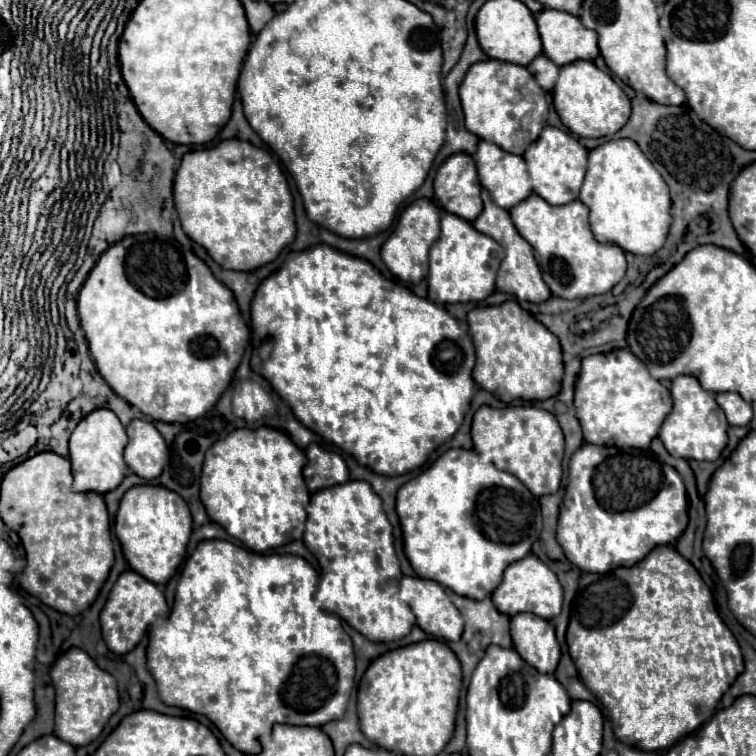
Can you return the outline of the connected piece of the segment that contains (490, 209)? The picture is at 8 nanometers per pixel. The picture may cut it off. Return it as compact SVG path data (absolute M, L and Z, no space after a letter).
M482 190L482 202L484 202L484 210L472 222L472 226L478 232L482 232L482 234L486 234L490 238L496 238L496 242L504 248L504 260L502 260L498 276L496 276L496 290L514 294L518 300L528 300L528 302L536 302L536 304L548 300L550 298L550 290L548 290L548 286L542 280L542 272L540 272L538 262L536 262L536 258L532 254L532 246L516 232L508 210L500 208L498 204L494 204L494 200L490 198L490 194L486 190Z

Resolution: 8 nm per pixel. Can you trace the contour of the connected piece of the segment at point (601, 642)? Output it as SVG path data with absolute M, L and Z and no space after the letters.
M674 546L654 548L644 560L640 560L640 564L634 564L630 568L616 568L616 570L606 572L606 574L582 574L580 590L578 590L578 594L574 598L574 604L572 604L572 636L570 636L570 624L568 624L566 640L568 640L570 656L572 656L572 660L578 668L578 674L580 674L582 682L596 694L596 698L606 708L606 712L612 720L616 738L620 742L632 746L632 748L640 748L640 750L646 750L646 752L668 750L674 742L678 742L680 738L692 734L704 722L708 722L712 718L712 714L716 712L722 694L730 688L730 684L736 680L736 676L744 670L744 660L742 660L740 646L738 646L736 638L732 636L732 632L722 622L722 618L718 616L718 612L714 608L714 598L712 598L710 588L704 584L698 570L686 558L682 558L676 552Z

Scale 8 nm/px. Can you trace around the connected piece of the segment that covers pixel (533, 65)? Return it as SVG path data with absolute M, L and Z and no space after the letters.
M544 54L536 56L536 58L530 62L528 70L532 72L532 76L538 80L538 84L540 84L542 90L546 90L546 92L550 92L550 90L554 88L554 82L556 82L558 72L560 72L560 68L558 68L552 60L548 60Z

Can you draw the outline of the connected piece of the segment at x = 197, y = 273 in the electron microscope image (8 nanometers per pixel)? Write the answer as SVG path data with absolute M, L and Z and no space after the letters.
M148 232L148 234L136 234L136 236L126 236L122 240L118 240L116 244L112 244L96 262L96 266L92 268L92 272L88 274L84 286L80 288L78 294L78 316L80 316L80 326L86 334L88 340L88 348L90 348L90 356L94 358L94 364L98 368L98 372L104 376L104 380L110 384L110 388L124 398L128 404L136 406L142 414L152 416L154 420L160 422L170 422L170 424L186 424L192 422L196 418L200 418L202 414L206 414L216 400L222 396L222 392L228 388L234 370L238 368L242 354L244 354L244 346L248 340L248 326L240 316L238 304L234 300L234 294L228 286L224 286L208 268L208 264L198 258L192 250L182 248L182 246L174 246L168 240L158 238L156 234Z

